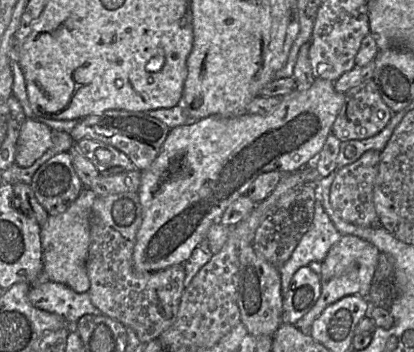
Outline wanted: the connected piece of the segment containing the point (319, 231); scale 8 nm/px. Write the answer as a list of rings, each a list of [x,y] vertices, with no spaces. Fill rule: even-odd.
[[[316,199],[314,217],[308,231],[302,236],[290,258],[279,268],[283,298],[289,290],[294,273],[310,262],[321,263],[341,236],[325,212],[321,200]]]

